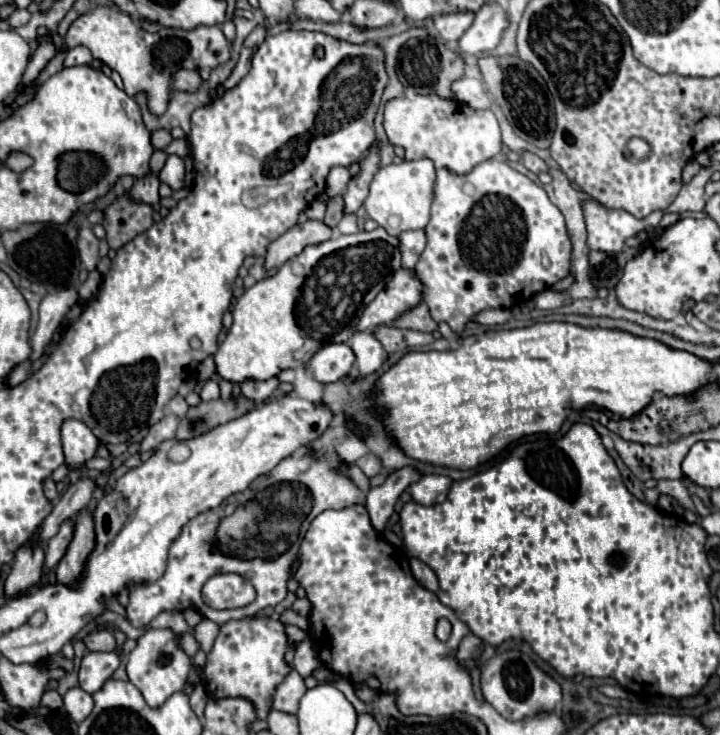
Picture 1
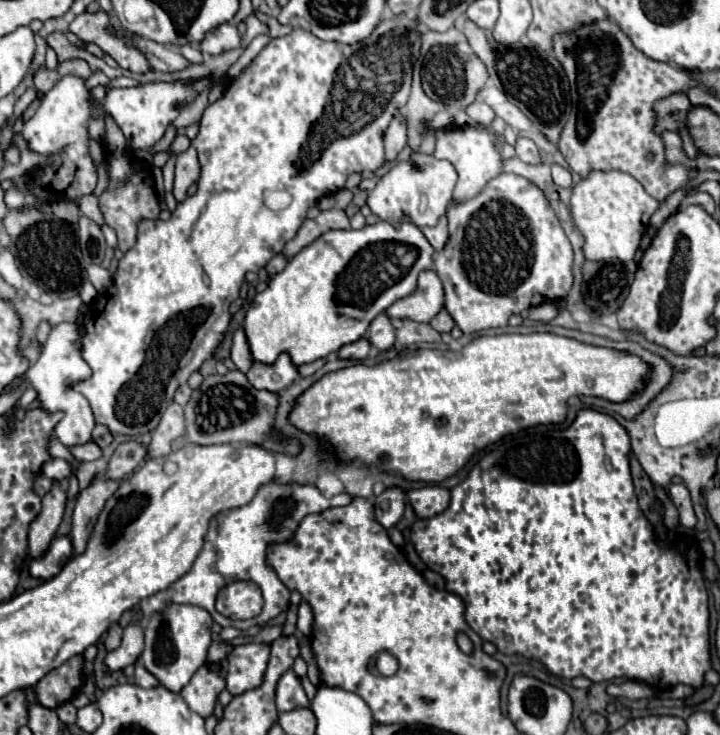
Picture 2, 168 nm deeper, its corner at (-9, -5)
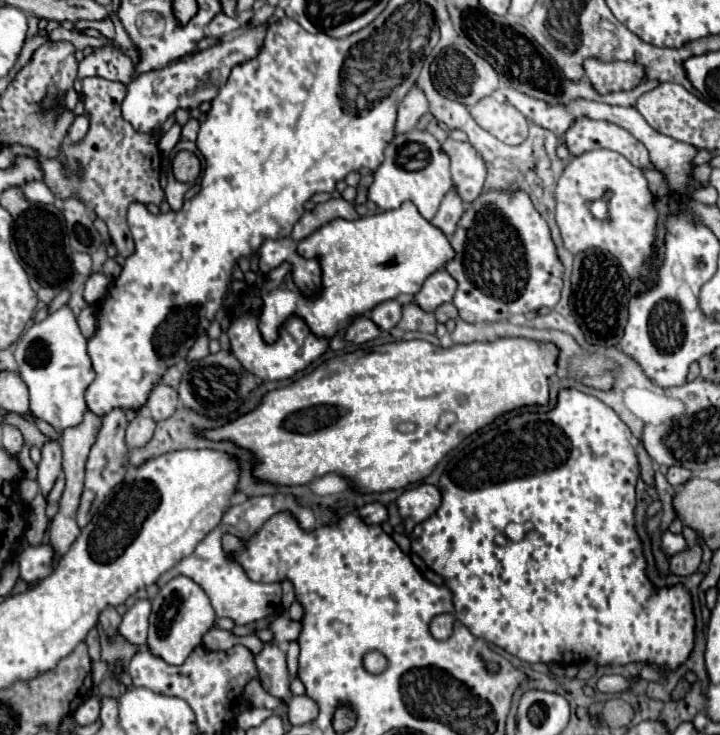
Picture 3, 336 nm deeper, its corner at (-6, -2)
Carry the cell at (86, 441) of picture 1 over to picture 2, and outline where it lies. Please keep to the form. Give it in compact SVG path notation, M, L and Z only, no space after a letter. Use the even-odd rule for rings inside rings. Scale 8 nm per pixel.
M59 323L51 333L49 339L43 347L43 353L31 365L25 373L25 377L31 381L31 387L39 393L39 401L43 409L47 411L63 411L65 417L57 423L55 427L55 437L65 445L65 447L75 447L75 445L85 445L91 441L91 433L95 429L95 419L91 413L91 407L87 399L75 391L71 391L71 385L77 381L83 381L91 375L91 369L87 363L83 363L81 351L79 351L79 327L75 323Z

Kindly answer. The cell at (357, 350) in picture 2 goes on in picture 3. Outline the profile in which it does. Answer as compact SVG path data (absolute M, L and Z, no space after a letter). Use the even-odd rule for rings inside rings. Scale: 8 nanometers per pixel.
M356 316L346 330L346 340L352 344L364 344L374 340L380 334L380 328L368 316Z

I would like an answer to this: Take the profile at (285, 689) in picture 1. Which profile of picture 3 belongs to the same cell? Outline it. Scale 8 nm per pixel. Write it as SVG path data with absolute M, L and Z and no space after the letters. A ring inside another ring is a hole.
M264 642L262 650L254 654L254 662L260 670L262 688L286 702L290 698L290 676L286 670L286 654L278 644Z

